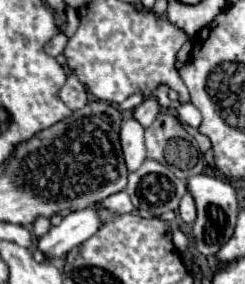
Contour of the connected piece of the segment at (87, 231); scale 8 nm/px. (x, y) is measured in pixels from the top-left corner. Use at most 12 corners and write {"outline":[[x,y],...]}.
{"outline":[[94,209],[66,215],[36,239],[46,259],[60,259],[100,227]]}

